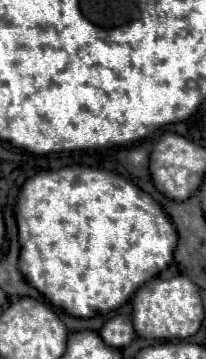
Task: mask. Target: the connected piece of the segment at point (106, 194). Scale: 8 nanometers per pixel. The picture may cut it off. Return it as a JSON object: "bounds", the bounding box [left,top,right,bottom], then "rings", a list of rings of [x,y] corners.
{"bounds":[16,167,178,319],"rings":[[[78,167],[76,171],[68,171],[68,169],[42,171],[36,177],[32,177],[30,181],[26,181],[20,195],[18,195],[16,223],[18,223],[18,239],[20,239],[20,263],[18,265],[20,265],[20,271],[26,277],[26,281],[32,287],[36,287],[54,309],[62,310],[72,317],[84,317],[84,319],[94,317],[94,315],[102,315],[104,311],[110,313],[110,311],[118,309],[120,305],[124,305],[140,285],[144,285],[146,281],[156,277],[162,269],[166,269],[172,263],[172,253],[174,253],[174,247],[178,243],[176,231],[174,231],[168,215],[148,193],[144,193],[140,187],[136,187],[132,181],[120,177],[118,173],[104,171],[104,169],[92,169],[92,167]]]}

